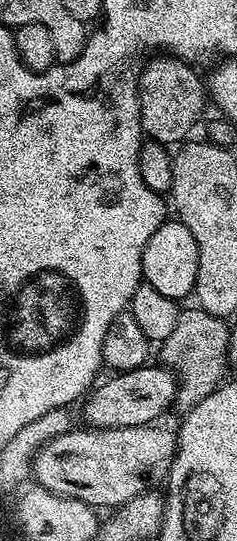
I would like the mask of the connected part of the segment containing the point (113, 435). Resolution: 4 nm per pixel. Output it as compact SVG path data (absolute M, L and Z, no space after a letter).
M154 424L123 428L75 427L68 434L52 438L52 442L34 455L33 479L41 487L92 504L95 509L116 510L132 498L157 489L170 475L178 437L173 431L158 427Z

